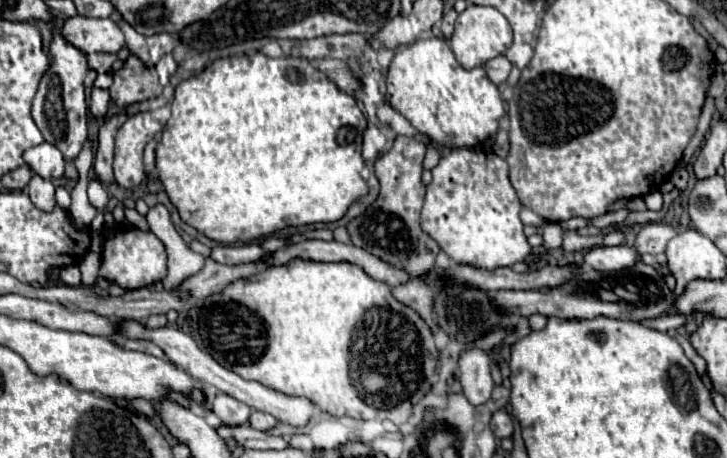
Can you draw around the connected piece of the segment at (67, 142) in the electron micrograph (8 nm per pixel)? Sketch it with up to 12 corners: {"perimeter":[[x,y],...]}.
{"perimeter":[[53,33],[33,99],[45,141],[75,159],[87,139],[85,53]]}

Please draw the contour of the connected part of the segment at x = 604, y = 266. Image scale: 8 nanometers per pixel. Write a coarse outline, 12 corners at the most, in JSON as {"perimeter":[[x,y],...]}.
{"perimeter":[[629,245],[593,247],[585,263],[597,271],[629,269],[639,255]]}

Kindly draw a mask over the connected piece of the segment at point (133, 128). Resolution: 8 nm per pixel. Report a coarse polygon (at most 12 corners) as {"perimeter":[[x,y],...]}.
{"perimeter":[[151,113],[129,117],[115,139],[115,181],[145,179],[145,145],[161,133]]}

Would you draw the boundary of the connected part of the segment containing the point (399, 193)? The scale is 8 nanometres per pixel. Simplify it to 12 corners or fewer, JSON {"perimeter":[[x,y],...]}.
{"perimeter":[[397,135],[375,161],[379,197],[347,225],[395,267],[435,267],[419,227],[425,143]]}

